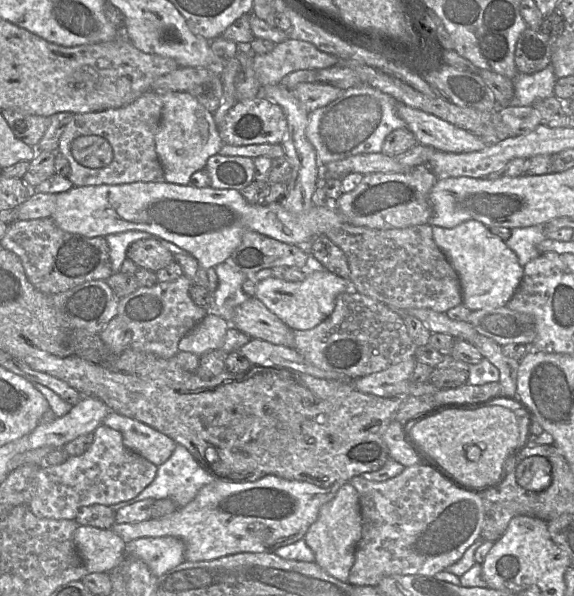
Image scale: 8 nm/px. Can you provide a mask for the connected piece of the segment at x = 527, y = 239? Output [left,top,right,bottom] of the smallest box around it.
[505,225,545,267]

